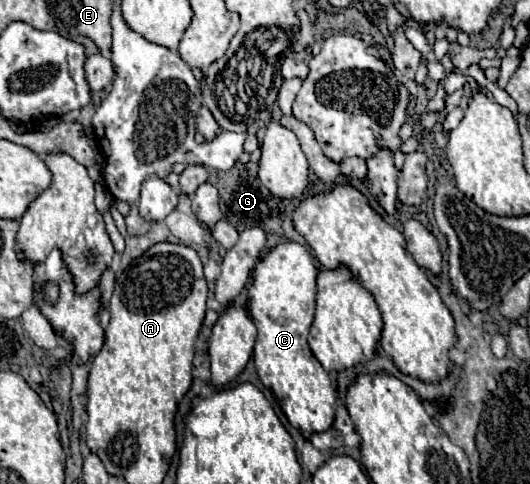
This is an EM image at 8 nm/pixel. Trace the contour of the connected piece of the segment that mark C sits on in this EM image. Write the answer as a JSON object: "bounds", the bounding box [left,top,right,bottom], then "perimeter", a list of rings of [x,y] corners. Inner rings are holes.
{"bounds":[248,242,336,432],"perimeter":[[[282,242],[256,264],[248,288],[248,314],[258,328],[254,364],[262,384],[276,396],[288,422],[298,430],[324,432],[334,422],[336,392],[330,374],[314,358],[306,338],[314,318],[316,266],[310,250]]]}

